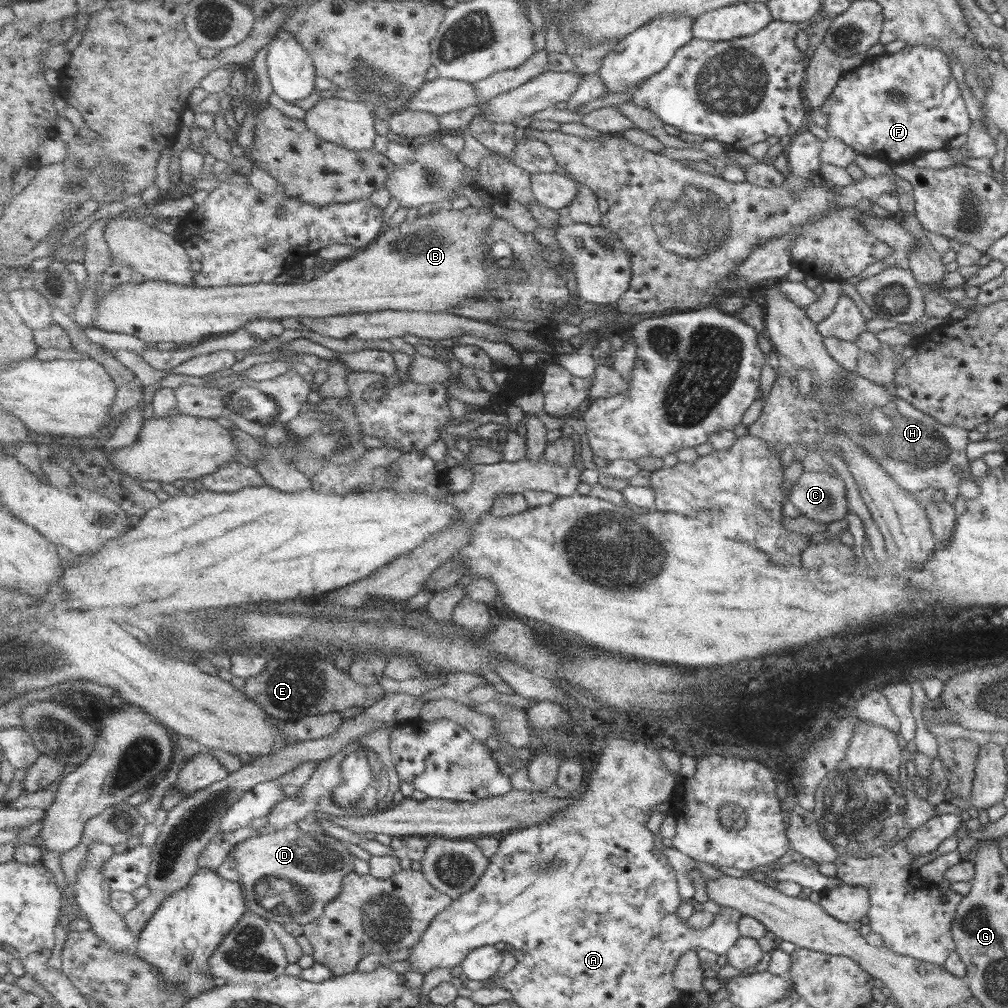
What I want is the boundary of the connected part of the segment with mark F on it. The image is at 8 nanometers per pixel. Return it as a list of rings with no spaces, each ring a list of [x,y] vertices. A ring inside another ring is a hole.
[[[905,45],[895,54],[867,57],[852,69],[841,71],[832,93],[820,111],[827,119],[824,132],[837,138],[856,153],[889,164],[913,161],[922,153],[946,148],[947,142],[971,127],[967,110],[955,78],[949,70],[947,57],[937,48]]]

